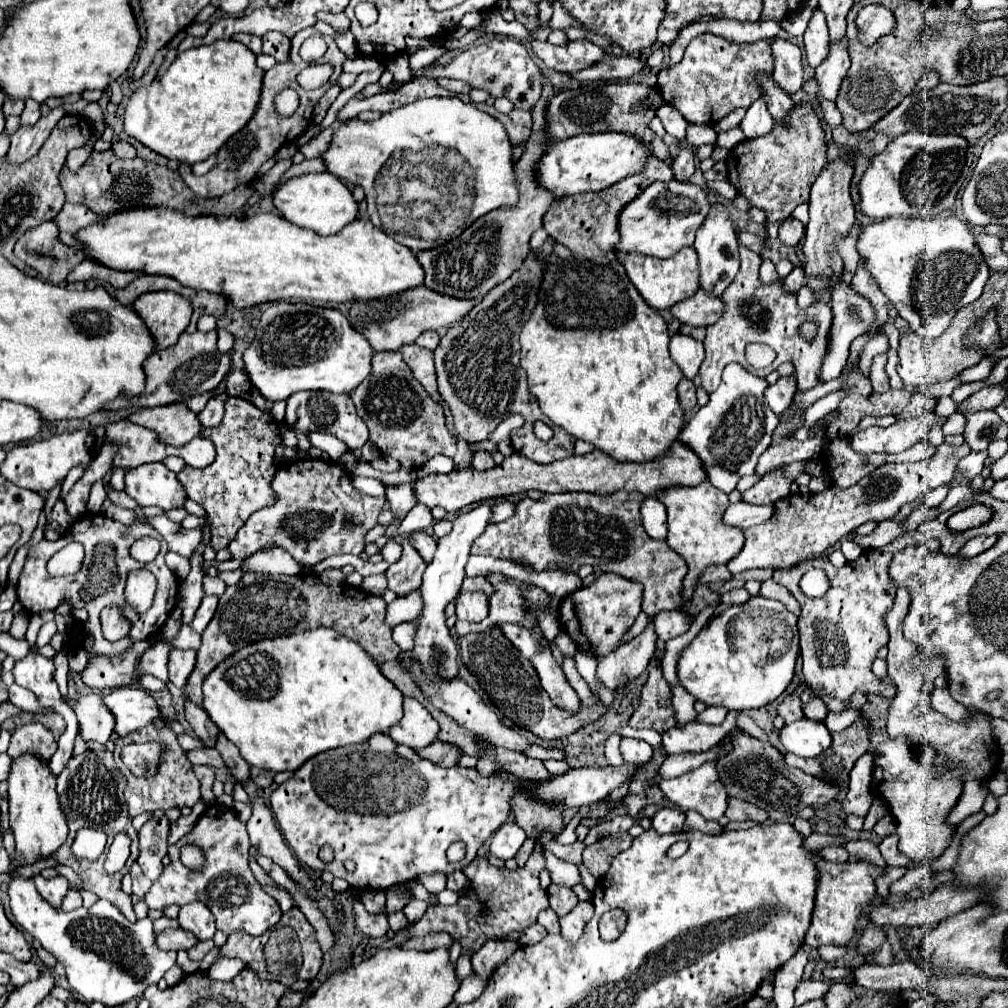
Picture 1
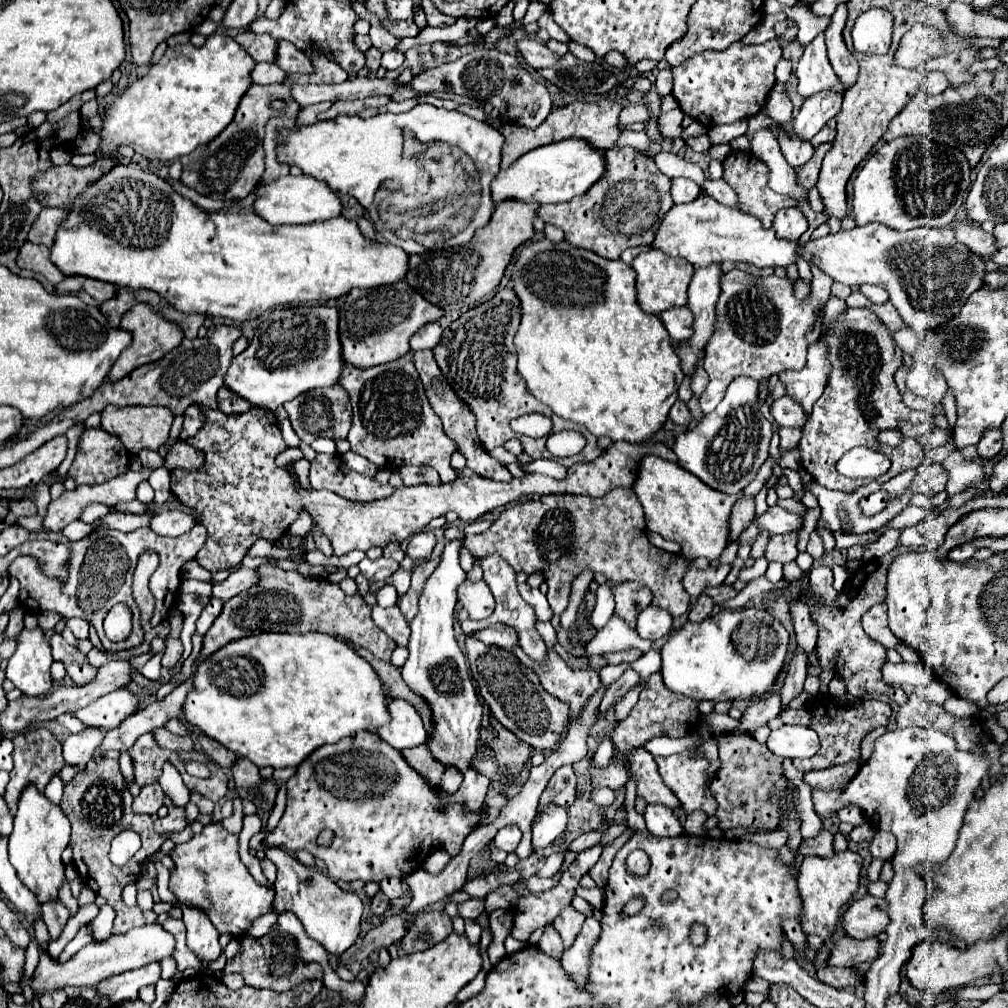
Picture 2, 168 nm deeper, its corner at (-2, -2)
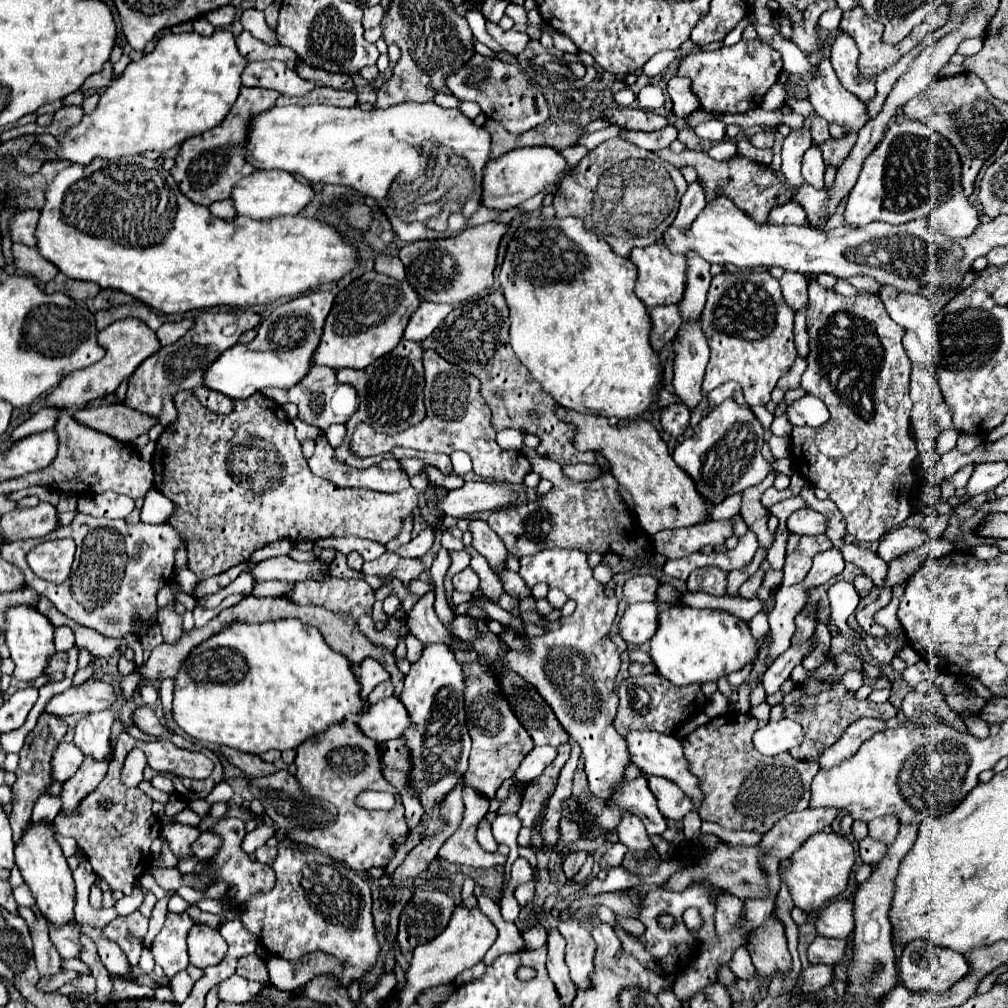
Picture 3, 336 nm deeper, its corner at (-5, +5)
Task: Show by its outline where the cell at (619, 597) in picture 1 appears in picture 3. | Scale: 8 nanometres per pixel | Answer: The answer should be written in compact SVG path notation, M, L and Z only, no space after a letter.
M641 573L641 575L635 575L625 581L623 595L629 605L639 603L639 601L655 601L657 585L659 585L657 577L649 575L649 573Z

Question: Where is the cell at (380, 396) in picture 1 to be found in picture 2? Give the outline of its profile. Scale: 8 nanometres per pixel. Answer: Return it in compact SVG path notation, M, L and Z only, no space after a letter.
M412 352L394 362L366 370L346 366L342 370L340 386L350 394L354 412L354 422L348 432L352 452L364 456L378 468L392 470L406 464L426 464L440 474L442 482L452 482L456 478L456 472L450 468L450 456L456 450L454 442L446 438L440 418L428 404L420 376L412 362Z

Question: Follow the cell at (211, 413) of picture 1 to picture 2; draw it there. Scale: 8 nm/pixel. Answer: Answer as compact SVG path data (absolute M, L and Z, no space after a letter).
M190 406L190 408L186 410L186 414L184 414L184 426L182 426L182 432L180 432L178 440L186 440L186 438L194 436L196 430L202 428L200 424L202 424L202 416L200 416L198 408L196 408L196 406Z

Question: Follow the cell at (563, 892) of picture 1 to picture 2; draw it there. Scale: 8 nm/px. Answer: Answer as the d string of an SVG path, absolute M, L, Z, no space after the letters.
M572 906L564 908L564 912L552 922L552 926L558 930L558 934L562 936L562 942L564 942L564 948L568 948L572 942L574 942L574 936L578 936L580 928L582 928L582 920L584 914L576 912Z

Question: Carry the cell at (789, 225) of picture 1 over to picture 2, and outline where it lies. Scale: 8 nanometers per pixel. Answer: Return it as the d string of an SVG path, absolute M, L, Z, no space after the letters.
M784 208L776 212L772 228L778 238L798 240L808 230L808 220L798 208Z

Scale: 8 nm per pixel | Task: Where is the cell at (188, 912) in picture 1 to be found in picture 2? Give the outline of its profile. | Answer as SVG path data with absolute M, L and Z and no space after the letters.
M182 908L184 924L186 924L186 944L198 956L204 968L214 962L222 954L222 946L218 944L218 930L210 924L210 918L196 908Z

